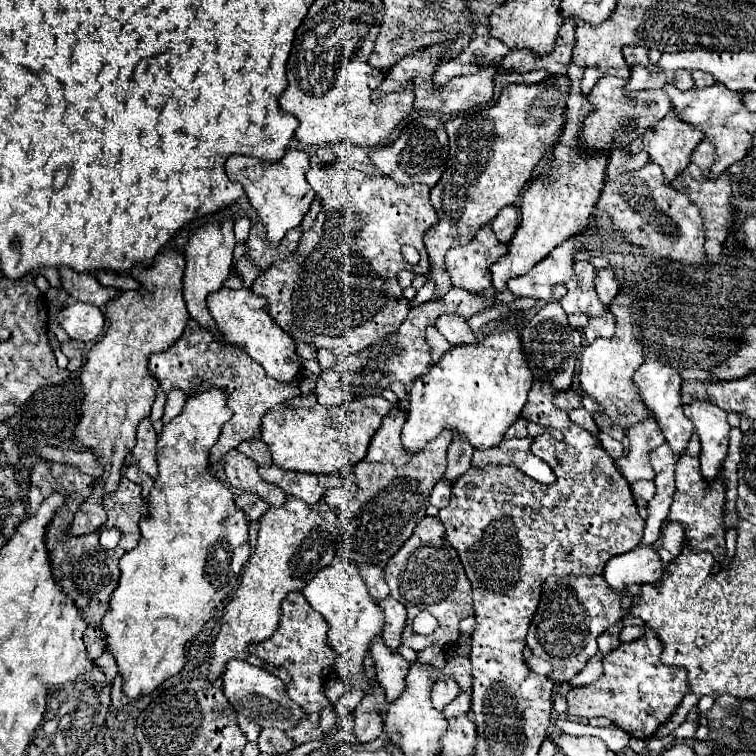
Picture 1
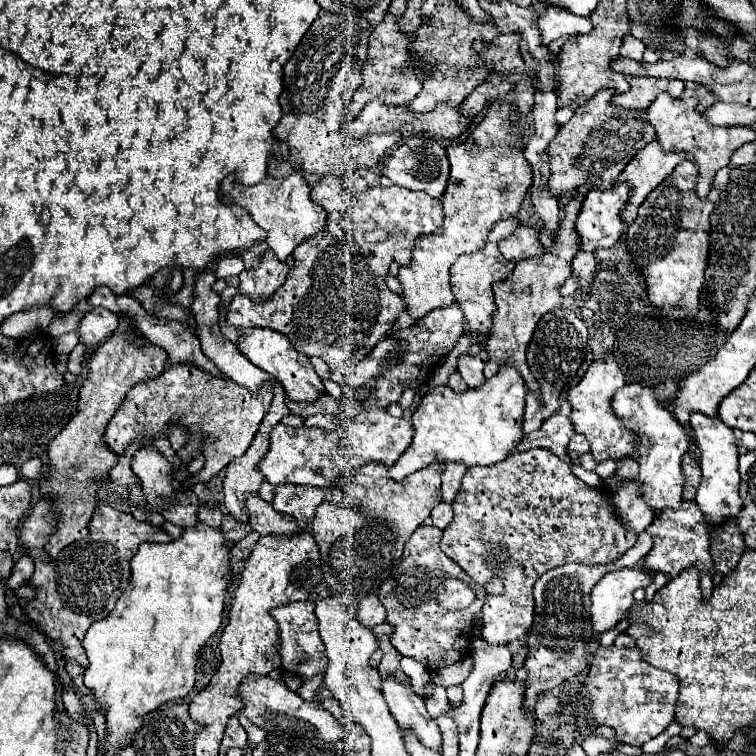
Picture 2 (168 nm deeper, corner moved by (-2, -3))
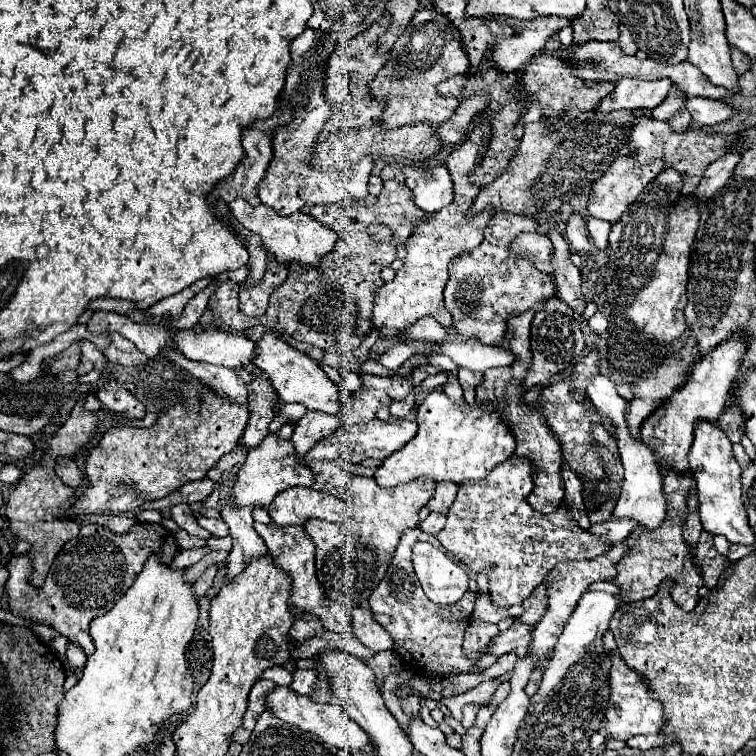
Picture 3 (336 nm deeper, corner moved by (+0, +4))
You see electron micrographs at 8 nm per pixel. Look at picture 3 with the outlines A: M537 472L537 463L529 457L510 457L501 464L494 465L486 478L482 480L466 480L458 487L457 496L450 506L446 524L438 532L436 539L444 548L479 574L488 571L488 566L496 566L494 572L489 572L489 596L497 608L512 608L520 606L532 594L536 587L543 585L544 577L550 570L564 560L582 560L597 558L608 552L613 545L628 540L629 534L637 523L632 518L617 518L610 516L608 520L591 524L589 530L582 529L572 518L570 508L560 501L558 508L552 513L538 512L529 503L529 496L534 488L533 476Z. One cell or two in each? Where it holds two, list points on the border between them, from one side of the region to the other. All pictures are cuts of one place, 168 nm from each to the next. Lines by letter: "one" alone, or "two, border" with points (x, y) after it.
A: two, border (589, 531), (603, 536), (613, 544)

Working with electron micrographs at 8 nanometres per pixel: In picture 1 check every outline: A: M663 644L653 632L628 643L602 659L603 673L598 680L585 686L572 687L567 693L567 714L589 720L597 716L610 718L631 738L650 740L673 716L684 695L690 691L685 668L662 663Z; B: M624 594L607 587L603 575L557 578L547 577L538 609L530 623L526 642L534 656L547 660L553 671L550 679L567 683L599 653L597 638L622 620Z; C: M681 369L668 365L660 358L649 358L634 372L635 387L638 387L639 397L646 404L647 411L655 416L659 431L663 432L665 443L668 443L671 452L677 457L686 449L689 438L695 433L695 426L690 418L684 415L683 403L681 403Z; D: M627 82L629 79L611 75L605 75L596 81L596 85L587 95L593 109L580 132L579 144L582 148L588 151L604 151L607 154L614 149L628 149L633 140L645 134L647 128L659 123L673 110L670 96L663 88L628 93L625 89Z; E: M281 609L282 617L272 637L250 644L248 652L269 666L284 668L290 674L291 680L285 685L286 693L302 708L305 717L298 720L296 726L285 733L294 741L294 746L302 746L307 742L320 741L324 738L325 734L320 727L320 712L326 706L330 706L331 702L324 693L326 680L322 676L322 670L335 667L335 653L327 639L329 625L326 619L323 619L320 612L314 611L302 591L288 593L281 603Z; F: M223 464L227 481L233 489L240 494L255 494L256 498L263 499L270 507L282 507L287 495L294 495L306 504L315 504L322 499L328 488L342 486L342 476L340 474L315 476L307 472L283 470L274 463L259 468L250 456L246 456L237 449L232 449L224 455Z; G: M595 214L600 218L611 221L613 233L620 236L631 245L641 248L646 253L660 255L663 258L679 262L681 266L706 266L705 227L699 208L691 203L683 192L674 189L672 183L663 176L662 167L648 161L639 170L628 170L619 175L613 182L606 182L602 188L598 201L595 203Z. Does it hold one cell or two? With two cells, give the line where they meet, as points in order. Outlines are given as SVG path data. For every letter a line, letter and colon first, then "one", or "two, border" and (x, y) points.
A: one
B: one
C: one
D: one
E: one
F: two, border (258, 467), (257, 472), (259, 475), (265, 481), (273, 482), (286, 495)
G: one

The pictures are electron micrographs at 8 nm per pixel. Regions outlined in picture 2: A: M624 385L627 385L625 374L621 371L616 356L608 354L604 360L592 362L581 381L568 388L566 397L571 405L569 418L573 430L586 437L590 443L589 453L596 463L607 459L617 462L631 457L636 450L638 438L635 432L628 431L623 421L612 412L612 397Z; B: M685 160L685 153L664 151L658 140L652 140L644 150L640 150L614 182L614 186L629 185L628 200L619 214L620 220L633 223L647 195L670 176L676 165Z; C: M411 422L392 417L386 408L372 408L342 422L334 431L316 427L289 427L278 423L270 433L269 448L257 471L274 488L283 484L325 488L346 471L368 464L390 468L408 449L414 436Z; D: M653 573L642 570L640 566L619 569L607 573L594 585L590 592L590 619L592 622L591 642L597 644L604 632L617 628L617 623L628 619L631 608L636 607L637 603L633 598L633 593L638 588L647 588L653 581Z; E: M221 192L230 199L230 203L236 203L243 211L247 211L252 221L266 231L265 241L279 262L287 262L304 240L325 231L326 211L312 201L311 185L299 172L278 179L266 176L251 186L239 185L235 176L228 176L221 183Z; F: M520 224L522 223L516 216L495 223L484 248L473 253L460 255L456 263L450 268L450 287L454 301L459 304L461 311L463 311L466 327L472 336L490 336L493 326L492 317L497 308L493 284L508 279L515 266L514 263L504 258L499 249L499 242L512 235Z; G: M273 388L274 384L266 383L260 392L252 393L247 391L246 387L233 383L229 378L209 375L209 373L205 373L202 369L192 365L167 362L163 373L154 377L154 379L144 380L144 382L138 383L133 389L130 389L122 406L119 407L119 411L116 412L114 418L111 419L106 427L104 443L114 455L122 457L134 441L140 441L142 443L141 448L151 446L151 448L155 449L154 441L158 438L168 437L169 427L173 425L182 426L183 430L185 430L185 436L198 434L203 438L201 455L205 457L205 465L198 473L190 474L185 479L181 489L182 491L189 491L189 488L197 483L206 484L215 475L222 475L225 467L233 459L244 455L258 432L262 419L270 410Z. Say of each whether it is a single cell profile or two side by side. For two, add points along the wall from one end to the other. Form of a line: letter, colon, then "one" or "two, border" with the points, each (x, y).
A: one
B: one
C: one
D: one
E: one
F: one
G: one

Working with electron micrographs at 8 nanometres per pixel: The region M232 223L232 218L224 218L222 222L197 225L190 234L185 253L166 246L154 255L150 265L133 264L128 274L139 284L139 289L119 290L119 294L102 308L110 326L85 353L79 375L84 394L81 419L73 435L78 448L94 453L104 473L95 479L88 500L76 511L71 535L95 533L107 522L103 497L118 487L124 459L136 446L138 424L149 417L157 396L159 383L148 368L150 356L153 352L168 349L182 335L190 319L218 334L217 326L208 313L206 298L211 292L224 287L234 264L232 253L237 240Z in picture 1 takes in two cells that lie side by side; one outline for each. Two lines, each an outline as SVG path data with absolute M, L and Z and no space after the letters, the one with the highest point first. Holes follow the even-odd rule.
M224 218L222 222L212 222L206 226L195 226L190 240L185 248L186 267L183 277L183 297L189 316L214 334L218 334L217 326L212 316L208 313L206 298L211 292L216 292L224 287L224 282L229 278L234 245L234 224L232 218Z
M166 246L154 255L150 265L135 263L131 266L128 274L139 284L139 289L119 290L102 308L110 326L85 353L79 375L84 394L81 419L73 435L78 448L94 453L104 473L95 479L88 500L76 511L71 535L95 533L107 522L103 497L118 487L124 459L136 446L138 424L149 417L157 396L159 383L150 373L149 358L153 352L168 349L191 319L183 297L185 267L185 253Z

